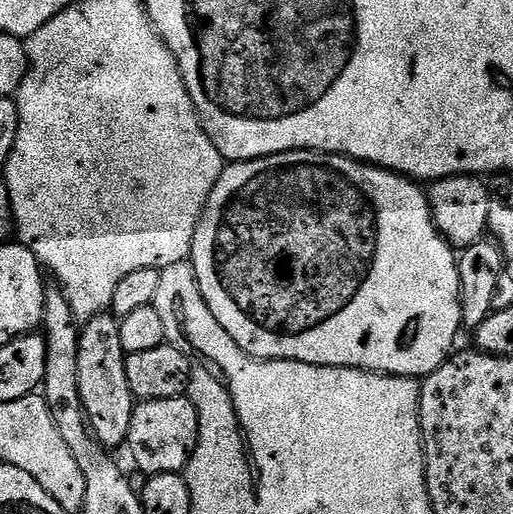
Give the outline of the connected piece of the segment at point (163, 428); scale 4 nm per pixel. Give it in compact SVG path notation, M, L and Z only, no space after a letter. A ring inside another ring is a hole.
M190 396L174 397L173 399L153 399L139 401L131 416L129 435L125 442L126 448L131 448L131 457L137 468L147 477L156 477L166 473L183 473L189 459L199 442L199 416L197 407L191 402Z

